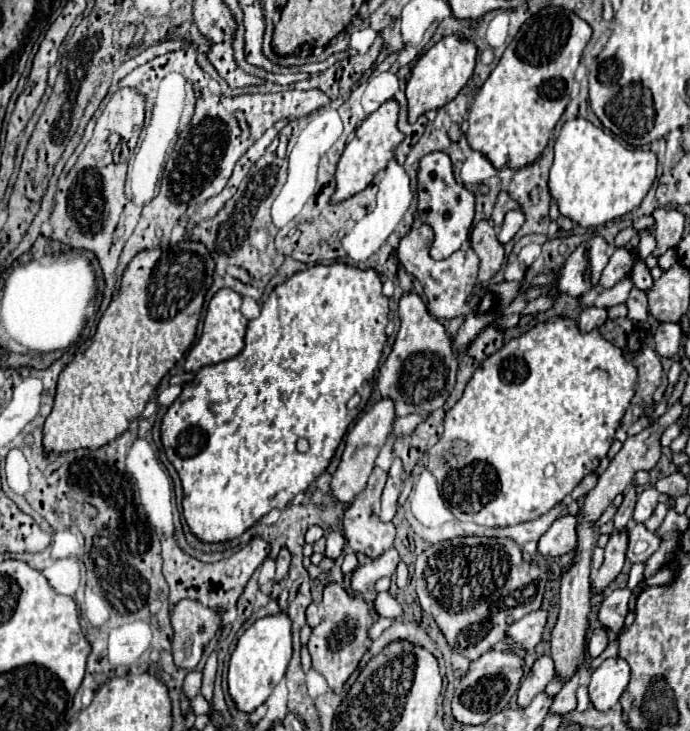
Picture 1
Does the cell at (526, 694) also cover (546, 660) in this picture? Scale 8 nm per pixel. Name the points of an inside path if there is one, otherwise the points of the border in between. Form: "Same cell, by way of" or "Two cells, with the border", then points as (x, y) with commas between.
Same cell, by way of (539, 683)

